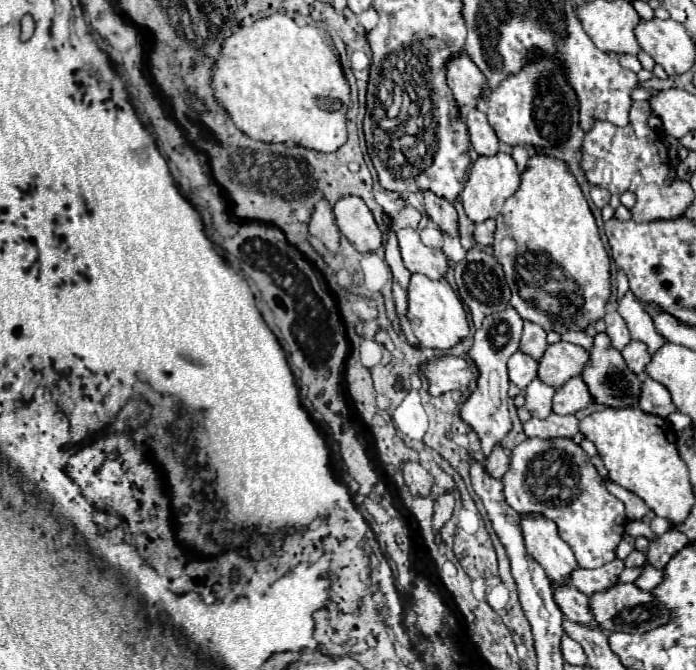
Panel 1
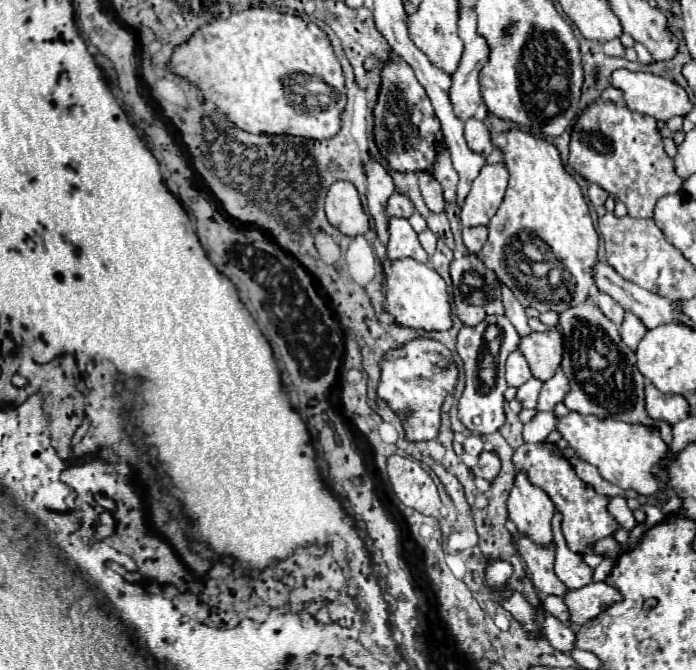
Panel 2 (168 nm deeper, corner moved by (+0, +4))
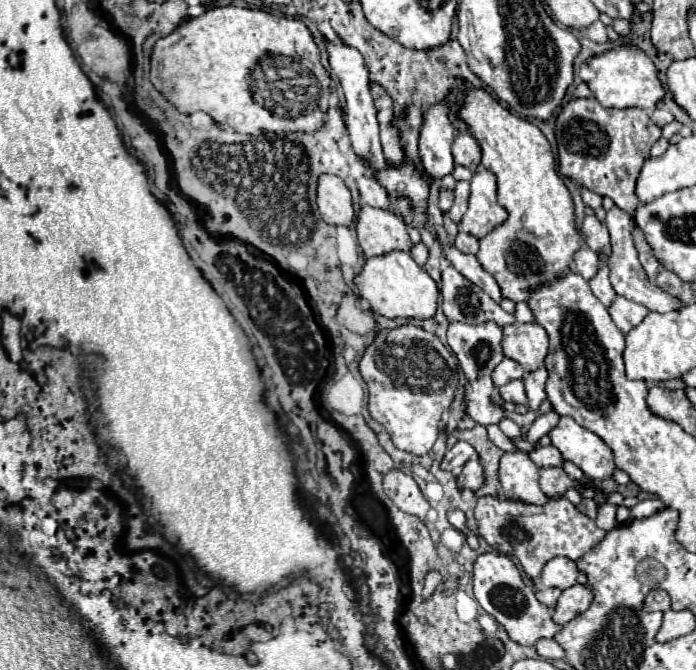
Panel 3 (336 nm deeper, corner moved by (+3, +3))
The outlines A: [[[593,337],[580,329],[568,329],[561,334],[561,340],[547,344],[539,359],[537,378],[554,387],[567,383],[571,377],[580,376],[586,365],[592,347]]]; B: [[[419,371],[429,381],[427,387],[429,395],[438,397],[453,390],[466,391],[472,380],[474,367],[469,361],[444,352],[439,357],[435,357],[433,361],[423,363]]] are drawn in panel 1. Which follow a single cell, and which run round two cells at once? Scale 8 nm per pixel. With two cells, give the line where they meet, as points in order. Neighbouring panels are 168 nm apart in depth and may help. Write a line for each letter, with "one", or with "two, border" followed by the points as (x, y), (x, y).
A: two, border (561, 340), (578, 344), (587, 350)
B: one

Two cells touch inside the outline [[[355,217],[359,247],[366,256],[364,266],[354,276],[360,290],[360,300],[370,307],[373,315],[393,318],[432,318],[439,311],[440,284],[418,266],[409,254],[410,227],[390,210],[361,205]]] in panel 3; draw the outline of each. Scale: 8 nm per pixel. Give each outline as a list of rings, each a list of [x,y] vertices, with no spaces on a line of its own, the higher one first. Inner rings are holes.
[[[361,205],[362,208],[355,217],[356,234],[359,247],[366,257],[382,256],[393,250],[409,251],[410,227],[399,216],[390,210],[374,208],[373,206]]]
[[[393,250],[382,256],[365,258],[364,266],[354,276],[354,284],[360,290],[360,300],[370,307],[373,315],[393,318],[432,318],[439,311],[440,284],[418,266],[409,251]]]

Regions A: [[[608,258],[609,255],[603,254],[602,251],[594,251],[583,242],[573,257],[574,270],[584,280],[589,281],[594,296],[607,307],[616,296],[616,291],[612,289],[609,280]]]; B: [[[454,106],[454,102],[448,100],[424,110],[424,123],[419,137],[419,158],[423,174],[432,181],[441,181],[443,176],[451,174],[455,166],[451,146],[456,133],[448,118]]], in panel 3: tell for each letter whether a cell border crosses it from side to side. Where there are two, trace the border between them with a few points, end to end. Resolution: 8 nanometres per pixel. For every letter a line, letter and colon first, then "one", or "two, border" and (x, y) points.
A: two, border (597, 251), (598, 269), (588, 280)
B: one

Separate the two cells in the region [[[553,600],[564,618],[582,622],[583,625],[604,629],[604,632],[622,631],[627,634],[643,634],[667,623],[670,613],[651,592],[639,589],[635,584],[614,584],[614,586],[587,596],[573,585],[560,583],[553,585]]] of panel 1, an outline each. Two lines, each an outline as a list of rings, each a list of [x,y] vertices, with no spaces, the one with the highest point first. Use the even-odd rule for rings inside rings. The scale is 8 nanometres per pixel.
[[[569,582],[553,585],[553,600],[564,618],[582,622],[583,625],[599,627],[592,616],[591,609],[588,609],[588,596],[580,593]]]
[[[616,583],[609,589],[591,594],[588,596],[588,609],[591,609],[596,624],[606,633],[618,630],[627,634],[643,634],[667,623],[670,619],[670,613],[663,604],[660,604],[651,592],[639,589],[635,584]]]

